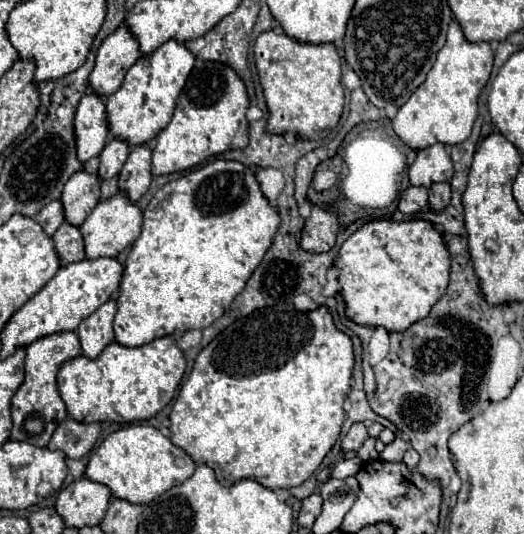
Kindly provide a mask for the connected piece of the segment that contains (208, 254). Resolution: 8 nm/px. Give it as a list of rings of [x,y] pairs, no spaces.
[[[215,159],[215,161],[209,161],[207,165],[175,179],[175,181],[169,181],[165,187],[161,187],[155,197],[149,201],[147,209],[143,211],[143,229],[141,229],[141,235],[139,239],[133,243],[131,251],[129,251],[129,257],[127,257],[127,263],[125,263],[125,273],[123,273],[123,281],[121,281],[121,287],[119,287],[119,297],[117,297],[117,315],[115,315],[115,339],[121,343],[121,345],[127,345],[127,347],[139,347],[139,345],[145,345],[157,337],[165,337],[165,335],[173,335],[177,331],[191,331],[191,329],[205,329],[209,327],[215,319],[219,319],[223,313],[225,313],[225,307],[229,309],[231,301],[243,291],[247,279],[251,277],[251,273],[255,271],[255,267],[261,263],[263,255],[267,253],[267,249],[271,247],[271,241],[275,237],[275,231],[279,227],[279,213],[277,209],[267,201],[267,197],[263,195],[261,187],[259,187],[259,181],[253,173],[253,169],[245,167],[243,163],[239,161],[227,161],[227,159]]]

